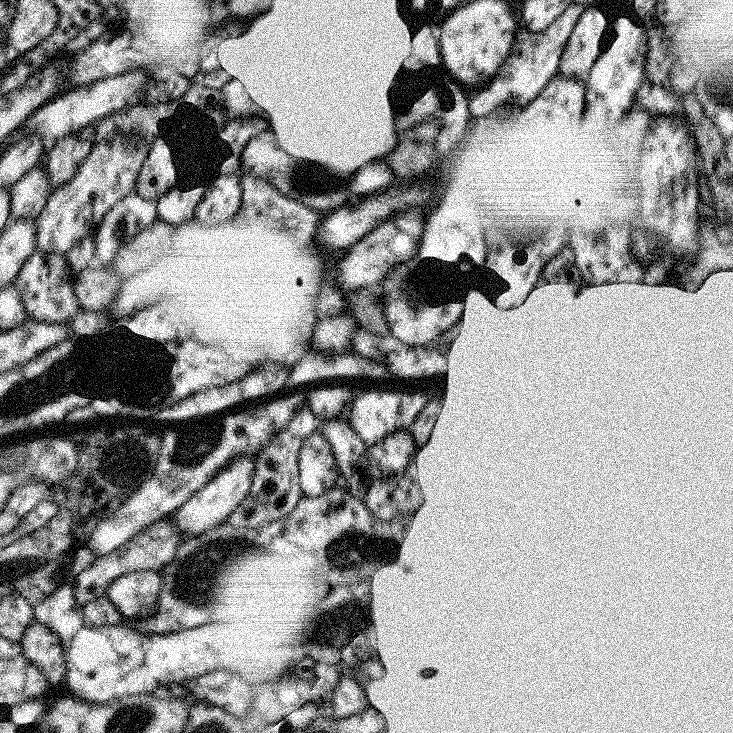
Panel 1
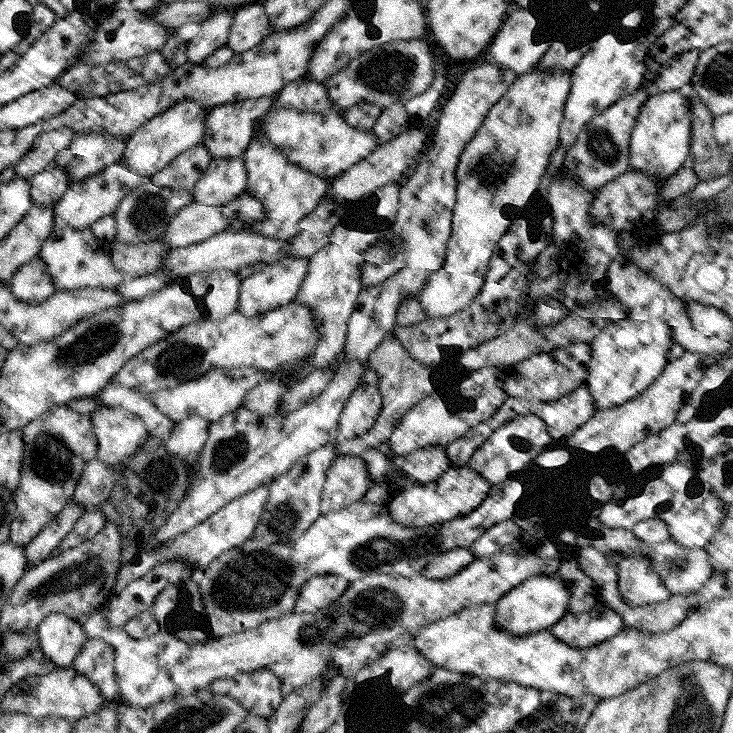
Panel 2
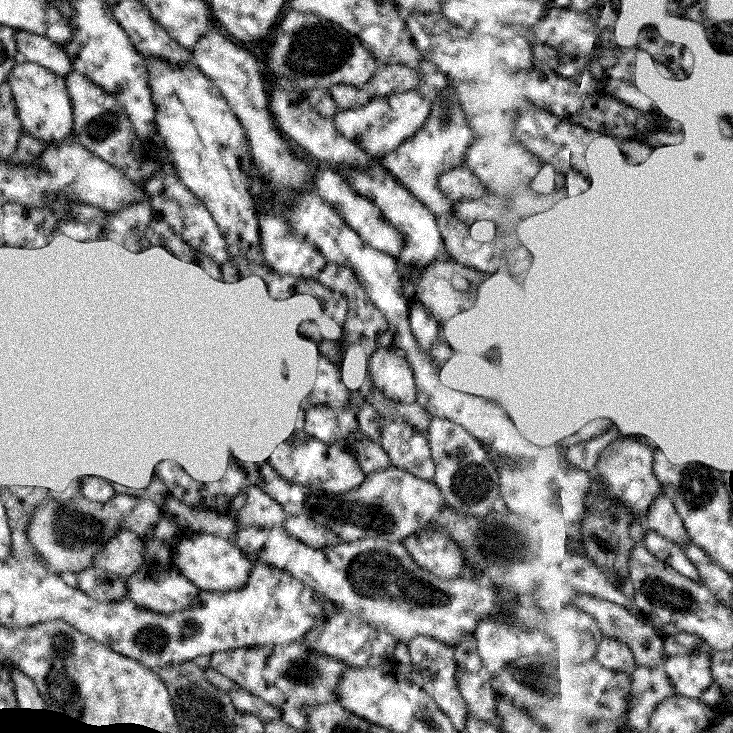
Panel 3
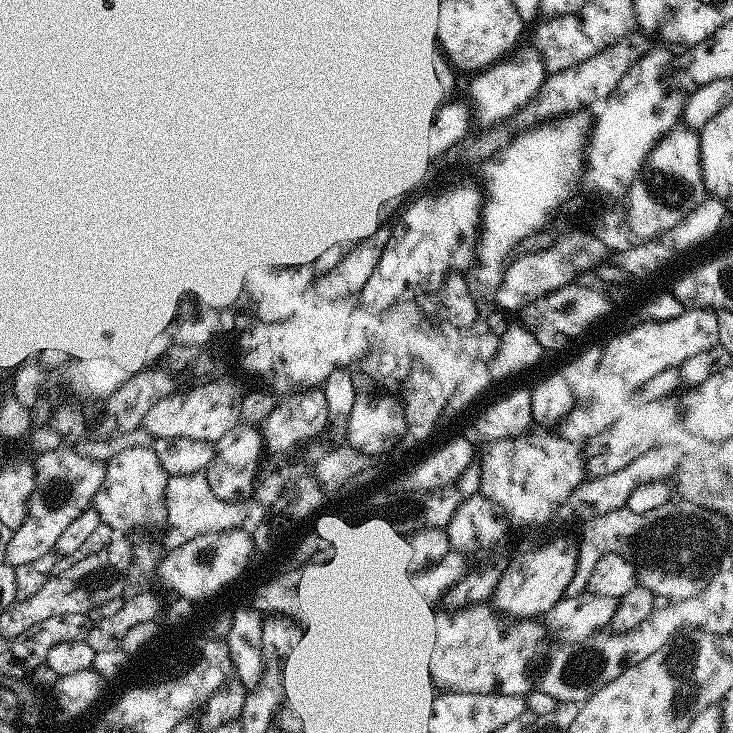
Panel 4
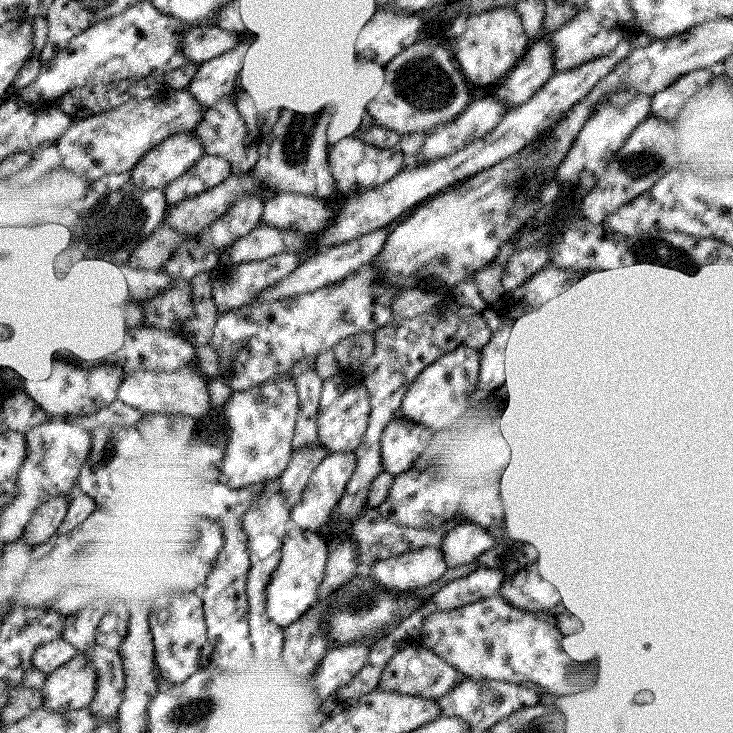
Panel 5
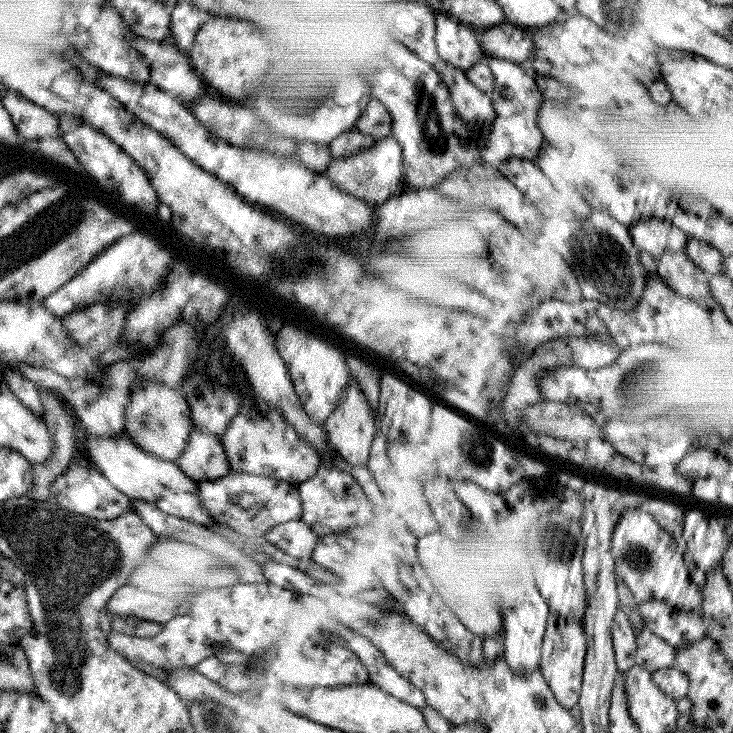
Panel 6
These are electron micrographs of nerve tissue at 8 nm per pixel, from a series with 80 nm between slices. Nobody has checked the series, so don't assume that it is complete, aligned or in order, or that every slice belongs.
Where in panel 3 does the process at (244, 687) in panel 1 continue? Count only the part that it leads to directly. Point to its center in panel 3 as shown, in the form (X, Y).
(498, 641)

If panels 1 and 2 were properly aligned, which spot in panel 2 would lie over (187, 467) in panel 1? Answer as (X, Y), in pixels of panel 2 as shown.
(216, 480)

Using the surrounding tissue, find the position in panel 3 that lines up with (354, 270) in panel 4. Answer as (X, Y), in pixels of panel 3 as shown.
(381, 229)

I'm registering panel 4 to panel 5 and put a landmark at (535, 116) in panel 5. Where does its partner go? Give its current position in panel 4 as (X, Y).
(535, 117)

